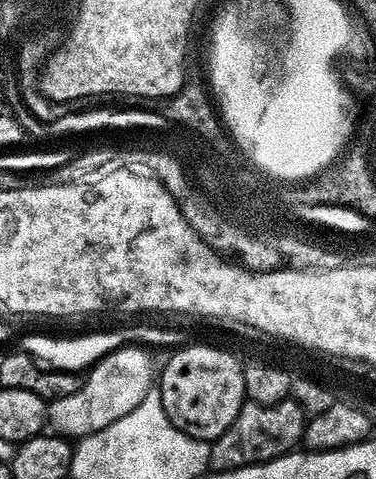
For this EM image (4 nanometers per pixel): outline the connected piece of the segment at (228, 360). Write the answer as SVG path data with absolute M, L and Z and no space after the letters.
M185 344L173 354L176 355L165 364L164 371L158 374L158 389L166 408L166 416L170 416L172 423L191 438L215 440L222 436L222 432L226 432L226 428L230 428L230 424L234 424L238 412L244 407L244 366L230 351L219 350L216 346Z

